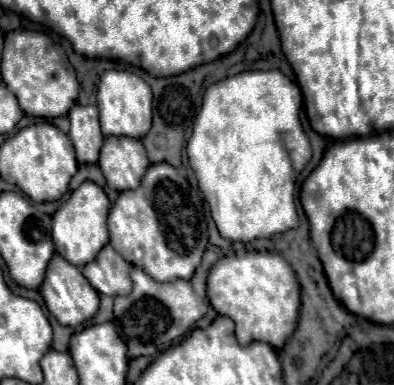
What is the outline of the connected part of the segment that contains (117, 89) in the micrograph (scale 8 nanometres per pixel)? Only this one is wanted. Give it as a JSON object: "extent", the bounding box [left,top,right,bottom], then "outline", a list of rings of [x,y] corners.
{"extent":[96,70,152,138],"outline":[[[106,70],[100,76],[96,98],[104,136],[128,136],[128,138],[146,136],[146,132],[152,126],[152,90],[138,74],[128,70]]]}

